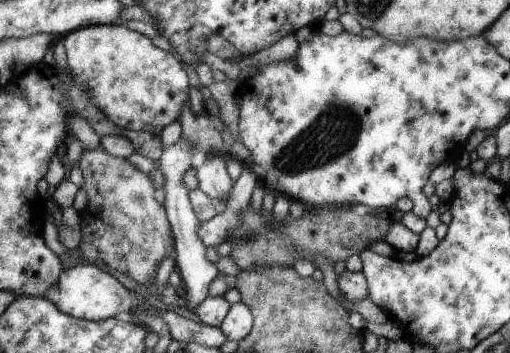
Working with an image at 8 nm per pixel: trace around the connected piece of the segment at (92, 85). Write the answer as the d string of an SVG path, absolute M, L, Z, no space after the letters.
M119 21L113 25L81 27L61 40L74 82L82 86L86 95L93 98L94 105L117 127L151 133L154 129L162 130L175 120L180 122L183 107L190 102L187 66L182 65L171 53L153 45L149 37L124 27Z

